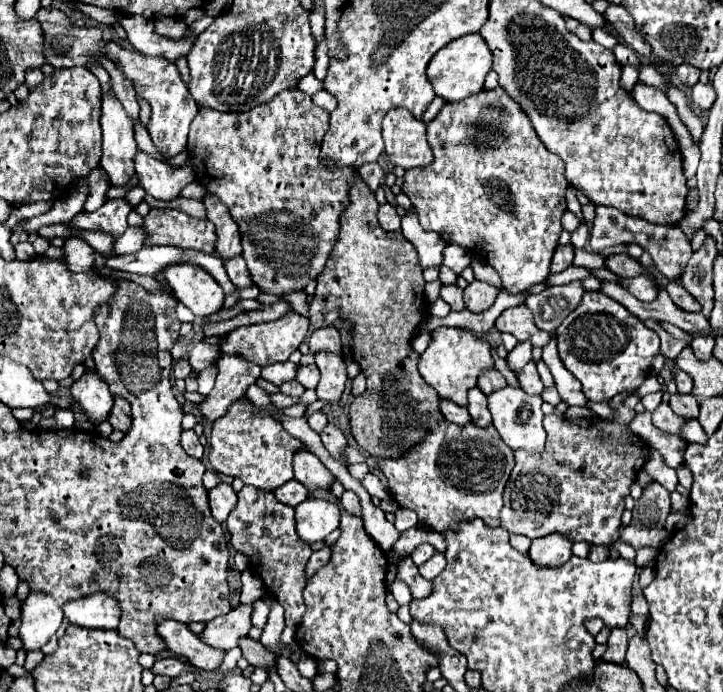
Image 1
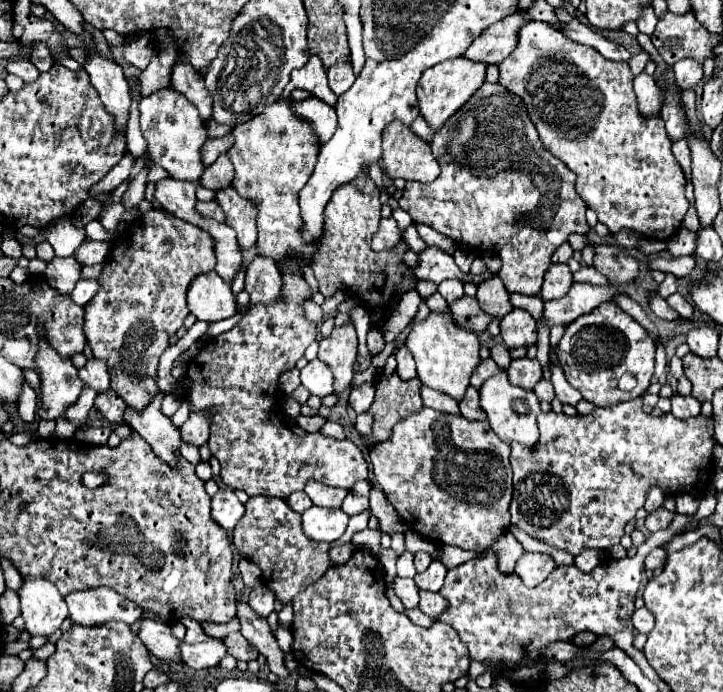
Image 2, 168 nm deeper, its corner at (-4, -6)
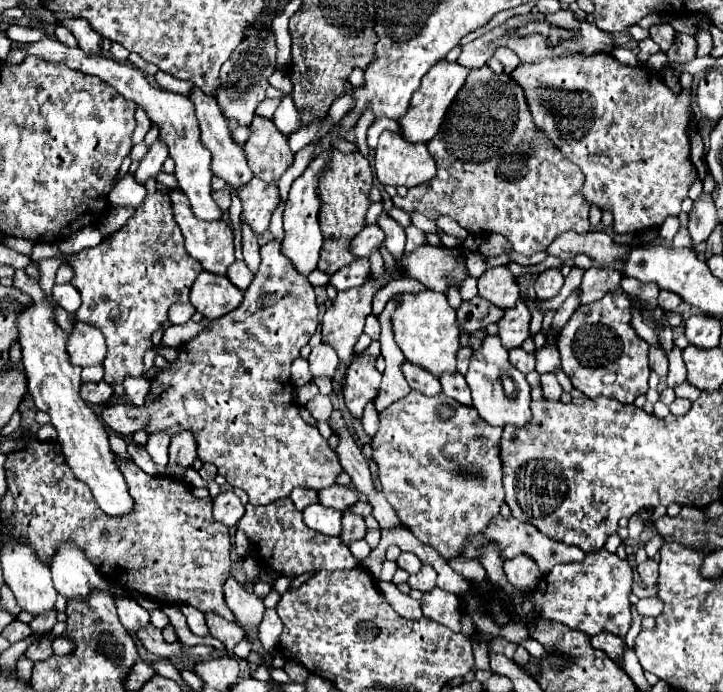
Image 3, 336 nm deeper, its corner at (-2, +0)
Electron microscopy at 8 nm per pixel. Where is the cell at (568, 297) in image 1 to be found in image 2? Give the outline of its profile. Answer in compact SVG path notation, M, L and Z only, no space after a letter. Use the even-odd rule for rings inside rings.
M573 282L571 290L563 298L545 302L543 322L547 326L555 326L555 324L567 326L575 318L589 314L591 310L595 310L595 306L599 306L607 300L613 300L619 294L623 294L623 292L615 284L597 286L597 284L589 284L589 282Z

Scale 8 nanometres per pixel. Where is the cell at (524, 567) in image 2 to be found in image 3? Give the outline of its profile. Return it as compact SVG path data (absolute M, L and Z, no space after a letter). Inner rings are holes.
M519 554L513 560L505 560L503 568L505 568L507 580L521 592L533 590L539 584L539 580L543 578L537 562L525 554Z

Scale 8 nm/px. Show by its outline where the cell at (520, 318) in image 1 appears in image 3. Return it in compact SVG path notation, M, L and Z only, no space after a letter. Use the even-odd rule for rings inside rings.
M519 300L513 308L507 308L503 318L499 320L499 338L507 350L519 348L523 340L529 338L529 322L531 312L523 300Z

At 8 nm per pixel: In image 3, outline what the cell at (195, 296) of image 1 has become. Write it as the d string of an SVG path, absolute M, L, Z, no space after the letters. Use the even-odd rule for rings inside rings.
M201 272L191 288L191 304L205 318L221 318L243 302L243 292L237 290L227 276Z

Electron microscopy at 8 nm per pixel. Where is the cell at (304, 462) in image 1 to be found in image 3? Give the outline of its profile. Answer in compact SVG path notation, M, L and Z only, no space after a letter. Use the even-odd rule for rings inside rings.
M333 484L329 488L323 488L317 494L319 494L319 502L323 506L335 508L335 510L345 510L359 500L359 492L355 488L341 486L341 484Z

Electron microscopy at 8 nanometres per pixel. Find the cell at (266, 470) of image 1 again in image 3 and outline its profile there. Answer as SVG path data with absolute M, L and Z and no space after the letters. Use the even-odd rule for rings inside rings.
M271 240L269 244L261 246L261 266L259 266L259 272L255 274L253 282L249 284L249 288L245 290L245 300L241 302L241 306L237 306L235 310L231 310L227 316L223 318L217 318L211 322L211 328L201 332L199 336L195 336L193 340L189 340L183 348L179 348L179 358L171 364L169 370L161 370L157 374L155 380L151 380L151 392L147 396L147 402L145 406L133 406L133 404L111 404L103 410L101 418L103 422L115 430L117 434L121 436L131 436L133 432L141 430L147 426L149 434L157 432L157 430L165 430L169 434L175 434L179 430L191 430L195 434L195 440L197 440L197 456L203 460L203 462L211 462L217 466L219 474L225 476L225 480L235 486L235 488L241 488L249 494L249 502L251 504L269 504L273 500L279 500L279 498L287 498L291 494L293 488L311 488L311 490L321 490L321 488L327 488L327 486L333 486L337 476L343 472L343 466L339 462L339 456L337 452L329 446L329 442L319 434L319 430L311 424L307 424L301 416L299 416L299 410L295 406L295 396L293 396L293 384L291 384L291 364L295 358L299 358L299 350L309 342L309 338L313 336L313 332L317 330L317 302L315 302L315 290L313 286L309 284L307 276L303 276L301 272L297 272L297 268L293 266L293 262L289 262L285 258L285 254L281 252L281 244Z

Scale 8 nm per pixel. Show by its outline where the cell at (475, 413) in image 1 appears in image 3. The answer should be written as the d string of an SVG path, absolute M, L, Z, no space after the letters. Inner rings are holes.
M445 374L439 378L441 380L441 386L443 386L443 394L465 404L465 406L471 406L471 392L469 392L469 386L465 382L465 376L461 374Z

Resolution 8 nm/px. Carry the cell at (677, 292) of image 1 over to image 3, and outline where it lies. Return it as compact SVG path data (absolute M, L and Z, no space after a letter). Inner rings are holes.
M661 290L659 292L659 306L663 310L677 310L677 306L681 304L681 296L677 296L675 292L669 292L669 290Z

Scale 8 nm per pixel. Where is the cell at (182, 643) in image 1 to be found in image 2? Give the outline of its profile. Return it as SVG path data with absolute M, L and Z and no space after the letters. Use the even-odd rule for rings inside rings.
M141 620L139 638L145 648L163 662L179 662L179 640L171 634L169 624Z

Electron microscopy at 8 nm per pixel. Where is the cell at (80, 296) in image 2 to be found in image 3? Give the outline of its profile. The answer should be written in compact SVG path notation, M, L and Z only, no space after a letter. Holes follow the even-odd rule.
M63 284L63 286L53 286L53 298L59 306L63 306L67 312L75 312L81 306L81 296L79 290L73 284Z

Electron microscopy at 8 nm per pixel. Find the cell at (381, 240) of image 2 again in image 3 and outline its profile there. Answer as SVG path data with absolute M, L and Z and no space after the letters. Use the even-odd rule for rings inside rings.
M367 224L355 238L353 238L353 254L357 258L369 258L373 250L385 242L385 234L379 224Z

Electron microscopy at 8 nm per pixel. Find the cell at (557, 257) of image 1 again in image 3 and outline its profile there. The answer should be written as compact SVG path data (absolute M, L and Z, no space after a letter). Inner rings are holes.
M549 268L549 270L543 270L539 276L537 276L537 282L535 282L535 292L537 292L537 298L539 300L549 300L553 296L559 294L561 286L563 286L563 274L557 270L557 268Z

